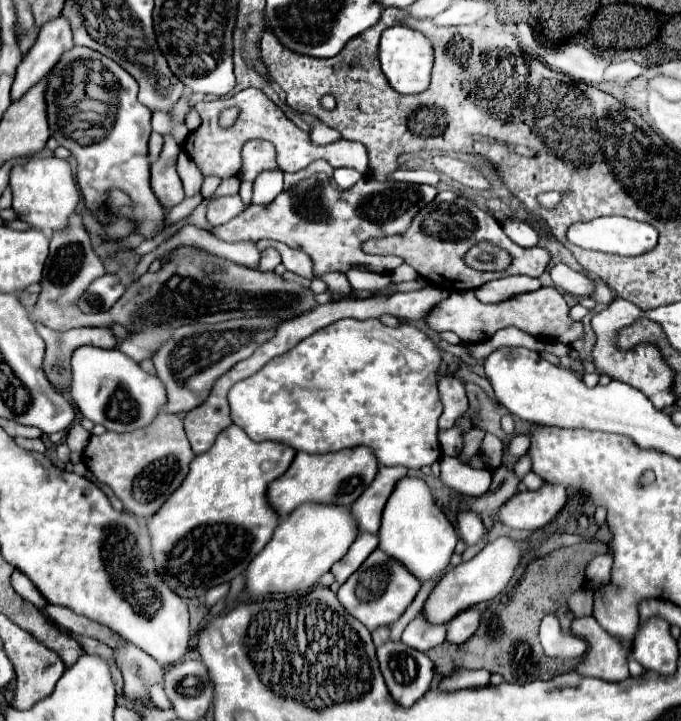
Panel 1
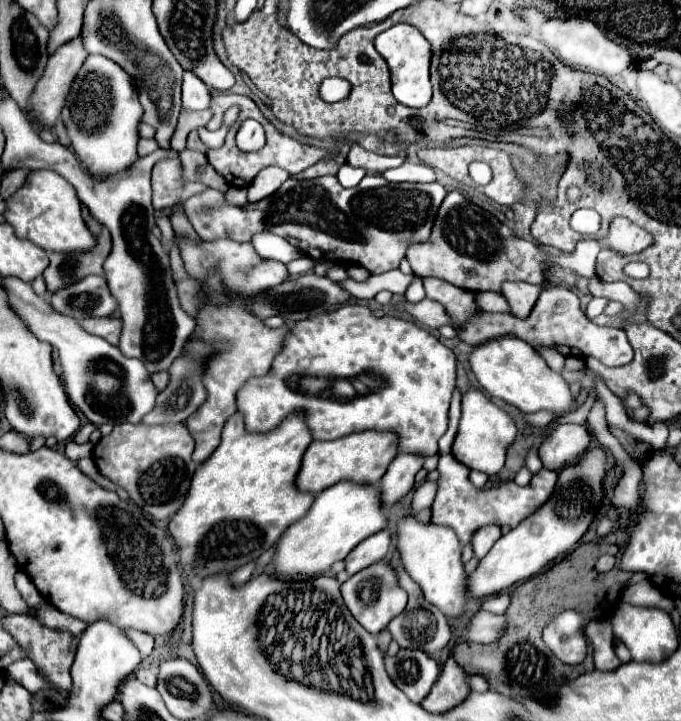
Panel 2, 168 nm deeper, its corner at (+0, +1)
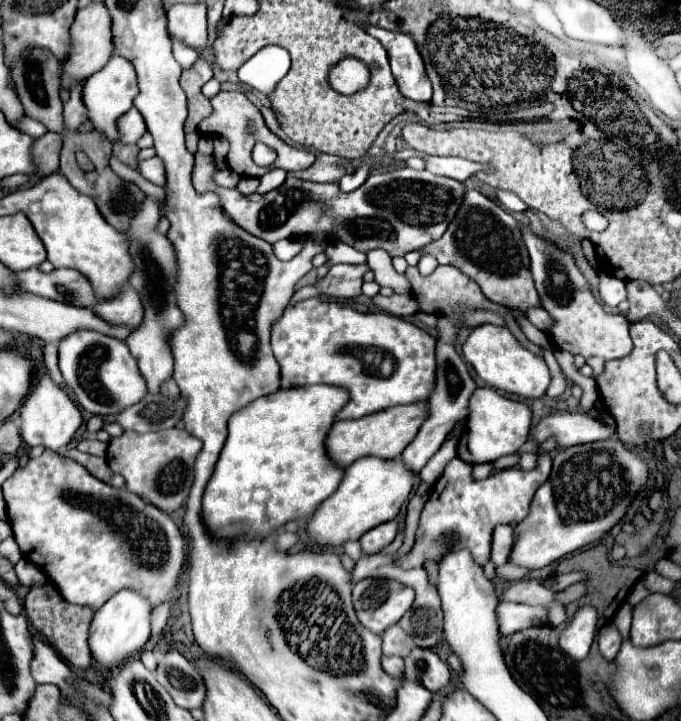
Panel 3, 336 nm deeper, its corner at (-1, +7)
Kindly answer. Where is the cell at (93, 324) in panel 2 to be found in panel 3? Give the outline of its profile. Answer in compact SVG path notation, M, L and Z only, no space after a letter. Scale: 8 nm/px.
M126 288L120 296L96 304L94 314L110 326L138 326L142 320L142 304L138 294Z

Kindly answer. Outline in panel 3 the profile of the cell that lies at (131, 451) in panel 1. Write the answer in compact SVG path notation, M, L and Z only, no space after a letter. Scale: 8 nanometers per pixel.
M170 428L146 434L124 430L122 436L110 438L106 458L110 470L124 476L126 488L130 492L170 514L178 510L190 494L194 482L194 460L200 448L202 442L184 428Z

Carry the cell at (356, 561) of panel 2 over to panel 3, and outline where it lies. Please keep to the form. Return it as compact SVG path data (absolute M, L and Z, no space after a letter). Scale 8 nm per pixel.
M396 520L384 522L384 524L372 528L370 532L366 532L366 534L360 538L362 552L364 552L364 554L378 554L382 548L386 548L386 546L394 540L396 530L398 530Z

